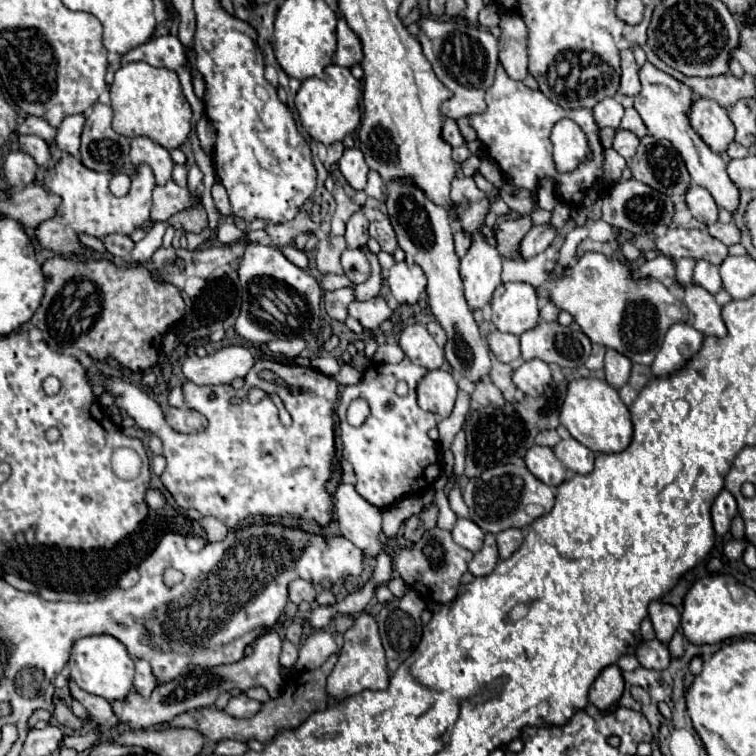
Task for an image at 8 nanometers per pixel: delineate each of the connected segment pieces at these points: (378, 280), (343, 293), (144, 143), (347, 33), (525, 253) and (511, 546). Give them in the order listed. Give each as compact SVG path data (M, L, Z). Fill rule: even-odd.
M363 247L363 251L367 253L367 259L371 263L371 277L361 283L361 285L355 285L355 299L359 301L367 301L367 299L373 299L379 295L381 291L381 283L383 283L383 275L381 275L381 265L377 261L377 255L369 253L367 247Z
M353 287L325 291L323 301L325 301L325 311L331 319L345 321L347 319L347 305L353 301Z
M135 137L131 141L129 159L131 159L133 167L141 167L147 163L153 169L157 185L165 185L171 179L173 161L169 157L169 151L157 143L153 143L149 137Z
M343 17L339 19L337 25L337 53L335 53L335 63L339 67L353 67L363 59L363 51L361 51L361 43L357 39L357 35L349 29L349 25L343 21Z
M545 223L545 225L533 225L531 231L523 237L521 245L519 245L519 253L523 259L531 259L533 255L545 251L551 241L555 239L557 235L557 229L551 225L551 223Z
M509 529L509 531L501 531L497 535L497 549L499 549L499 557L501 559L509 559L509 555L513 551L519 549L519 545L523 543L523 533L519 529Z

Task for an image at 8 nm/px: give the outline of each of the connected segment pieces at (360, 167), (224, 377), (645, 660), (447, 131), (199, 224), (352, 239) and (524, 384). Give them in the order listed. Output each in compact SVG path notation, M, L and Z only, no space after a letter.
M345 149L343 157L339 159L339 171L347 179L347 183L355 191L363 191L367 185L367 165L363 161L363 153L359 149Z
M229 345L229 347L223 347L219 349L217 353L213 355L207 355L207 357L197 357L197 355L191 355L185 359L183 363L183 375L197 383L197 385L221 385L221 383L231 383L233 379L237 377L245 377L247 371L253 367L253 355L247 347L241 347L241 345Z
M653 639L653 641L643 641L643 643L637 647L635 657L639 659L641 667L645 667L645 669L655 669L655 671L663 671L663 669L667 669L669 663L671 663L669 649L667 649L665 645L661 645L657 639Z
M445 119L445 125L443 125L443 133L441 135L453 147L459 147L459 145L465 143L465 139L463 139L463 135L461 135L455 119Z
M203 205L181 211L177 215L173 215L171 219L167 219L167 223L171 227L175 227L177 231L187 231L187 233L201 233L207 227L207 213L203 209Z
M357 211L355 215L351 215L351 219L347 221L347 231L345 231L345 241L349 249L359 249L367 243L369 235L367 235L367 217L363 215L363 211Z
M529 359L523 361L513 371L513 383L529 397L537 397L545 391L545 387L551 383L551 371L549 365L541 359Z

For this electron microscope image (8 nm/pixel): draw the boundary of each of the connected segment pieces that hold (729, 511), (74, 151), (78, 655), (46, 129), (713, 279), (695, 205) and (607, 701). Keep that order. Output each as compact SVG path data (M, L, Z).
M723 489L711 507L713 527L715 527L717 535L725 535L729 531L729 525L731 525L731 519L735 517L735 513L737 513L737 503L735 503L733 495L727 489Z
M71 115L63 119L61 127L57 129L57 139L55 139L57 147L63 153L79 157L79 137L81 137L83 125L85 125L85 115Z
M89 635L77 639L77 643L71 649L71 657L67 663L71 671L71 679L87 693L99 695L107 701L115 699L125 699L125 695L133 687L133 673L135 673L135 663L127 655L125 647L111 635Z
M27 117L21 125L17 125L15 135L37 135L49 143L55 139L55 129L41 117Z
M697 261L695 273L693 273L693 283L705 287L709 293L717 293L721 289L719 269L715 265L711 265L709 261Z
M691 185L689 191L685 193L685 201L687 201L691 215L697 221L701 221L705 225L717 221L717 205L707 189L703 189L699 185Z
M609 665L599 673L595 683L591 685L589 699L601 711L607 711L609 707L613 707L619 701L619 697L623 693L623 685L625 683L623 683L621 669L617 665Z

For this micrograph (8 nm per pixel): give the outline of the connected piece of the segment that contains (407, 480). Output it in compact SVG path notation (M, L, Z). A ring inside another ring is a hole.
M407 357L395 365L373 363L365 369L359 385L345 387L345 397L341 393L337 415L341 419L343 457L355 467L357 491L379 509L389 507L391 503L395 503L401 497L407 497L411 493L431 487L431 483L441 473L437 445L427 435L429 429L437 427L437 415L423 411L415 401L415 387L419 383L419 379L425 375L425 371L427 371L425 367L411 363L411 359L407 359ZM371 379L383 397L381 403L371 401ZM397 381L407 381L407 385L409 385L407 397L399 397L395 393ZM355 397L365 397L371 407L371 415L367 417L367 421L361 427L351 427L345 419L345 411ZM387 403L391 403L393 407L385 409Z

